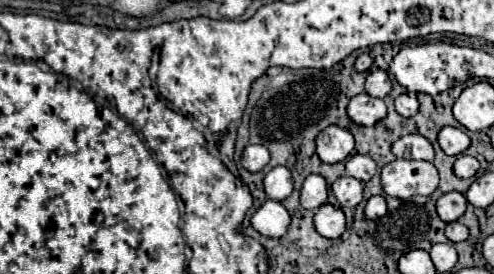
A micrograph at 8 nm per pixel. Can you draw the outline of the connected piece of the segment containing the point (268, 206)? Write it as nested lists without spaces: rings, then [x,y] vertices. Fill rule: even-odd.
[[[267,199],[251,217],[253,229],[269,237],[283,237],[287,233],[289,223],[291,223],[291,217],[287,209],[279,201],[271,201],[271,199]]]

